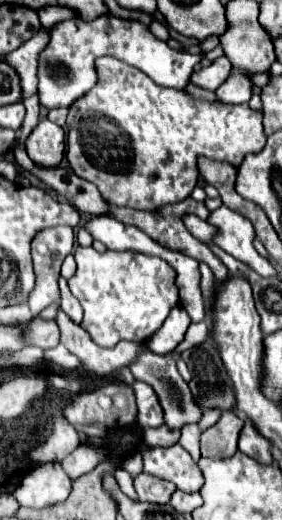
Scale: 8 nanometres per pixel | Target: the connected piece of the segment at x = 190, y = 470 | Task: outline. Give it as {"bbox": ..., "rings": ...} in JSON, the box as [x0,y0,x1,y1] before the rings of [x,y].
{"bbox":[143,443,203,493],"rings":[[[177,443],[173,447],[153,447],[143,453],[143,473],[171,481],[185,493],[195,493],[203,485],[203,475],[191,455]]]}

